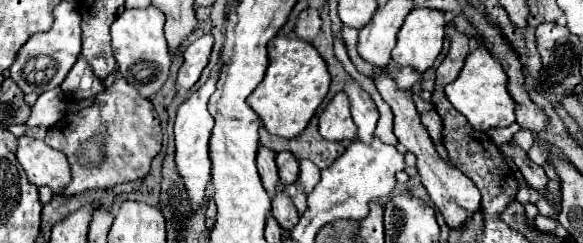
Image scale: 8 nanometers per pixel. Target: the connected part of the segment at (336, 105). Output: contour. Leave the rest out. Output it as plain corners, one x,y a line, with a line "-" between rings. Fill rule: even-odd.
338,92
332,102
324,108
324,112
318,116
320,134
322,138
330,142
344,142
356,138
356,124
350,116
348,96
344,92

